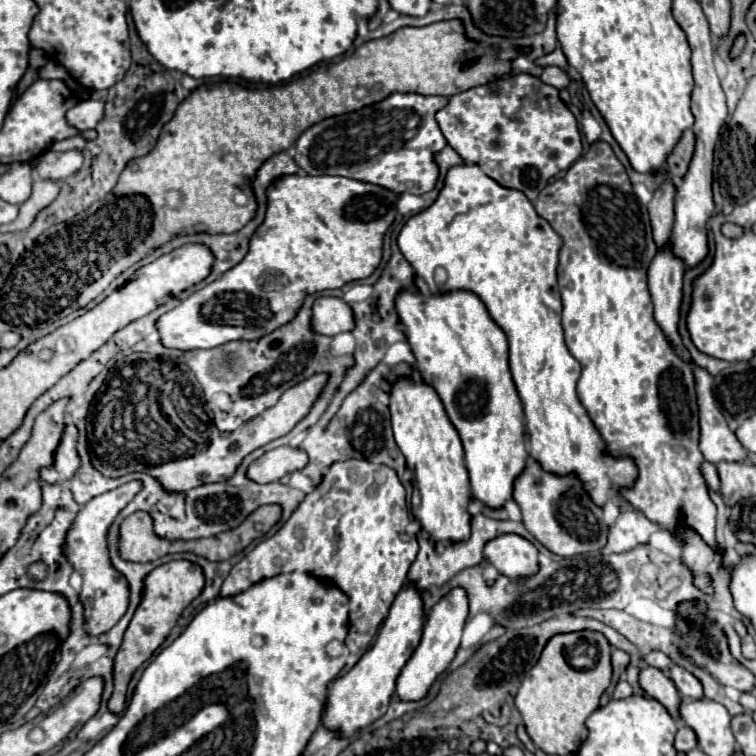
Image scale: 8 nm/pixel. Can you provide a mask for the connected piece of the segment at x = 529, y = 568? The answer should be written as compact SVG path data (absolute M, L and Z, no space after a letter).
M500 535L486 543L484 557L506 577L526 579L538 573L538 549L520 535Z

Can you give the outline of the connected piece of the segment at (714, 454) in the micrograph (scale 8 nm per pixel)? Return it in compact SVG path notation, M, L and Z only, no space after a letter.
M694 367L696 403L700 409L700 451L706 461L746 461L746 449L728 429L728 423L717 406L712 375L704 367Z

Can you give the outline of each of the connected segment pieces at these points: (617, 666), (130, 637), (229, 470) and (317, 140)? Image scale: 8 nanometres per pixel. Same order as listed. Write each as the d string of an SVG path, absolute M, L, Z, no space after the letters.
M612 649L612 669L614 669L614 677L612 677L612 685L618 681L618 677L626 671L628 667L628 655L620 649Z
M186 559L170 561L166 565L156 567L148 579L146 579L146 591L144 591L144 601L140 603L136 615L130 621L130 627L124 635L124 643L116 655L116 675L114 675L114 693L108 701L108 709L116 715L120 715L126 707L126 693L128 693L128 683L136 669L152 657L152 653L164 643L168 633L174 629L178 617L182 611L202 593L204 589L204 573L200 565L194 565Z
M328 373L312 375L310 379L284 391L284 395L278 399L278 403L274 407L270 407L262 415L250 419L240 429L236 429L228 435L222 435L222 433L212 435L212 439L208 439L208 447L204 447L204 451L196 451L196 455L184 455L184 459L168 459L168 463L160 463L160 467L152 467L152 471L148 471L148 473L152 477L160 479L160 483L168 491L188 491L188 489L198 487L202 483L228 481L248 453L252 453L254 449L290 433L296 427L296 423L300 423L308 415L314 401L320 397L326 381L328 381Z
M392 93L360 111L312 125L296 141L294 159L308 175L342 175L376 183L390 191L424 195L436 187L440 175L434 155L448 145L436 123L436 111L448 105L448 101L448 97L438 95Z

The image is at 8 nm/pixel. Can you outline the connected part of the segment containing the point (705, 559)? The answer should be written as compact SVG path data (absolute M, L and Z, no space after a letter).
M676 527L674 529L674 535L682 541L682 553L684 553L684 563L688 565L688 569L692 571L694 575L694 585L702 591L702 593L708 593L712 595L714 589L712 589L712 579L706 571L708 563L712 563L712 547L706 545L702 541L702 537L690 529L690 527Z

